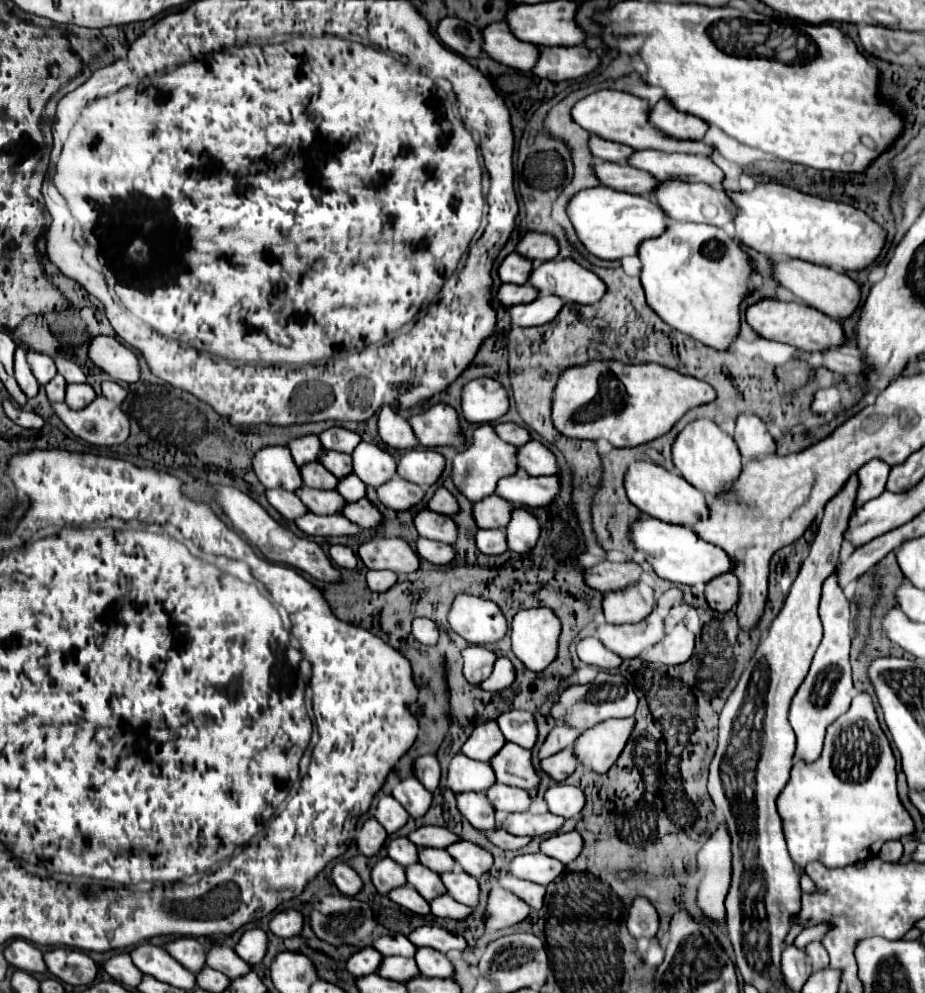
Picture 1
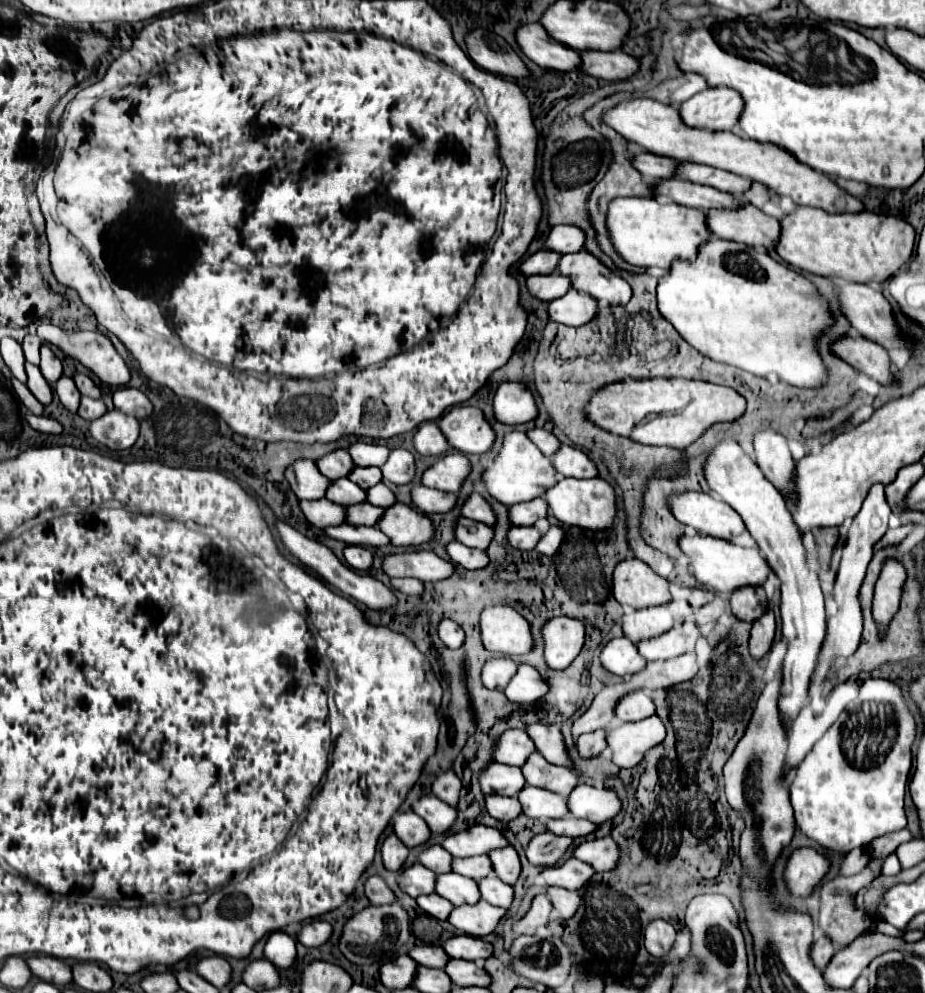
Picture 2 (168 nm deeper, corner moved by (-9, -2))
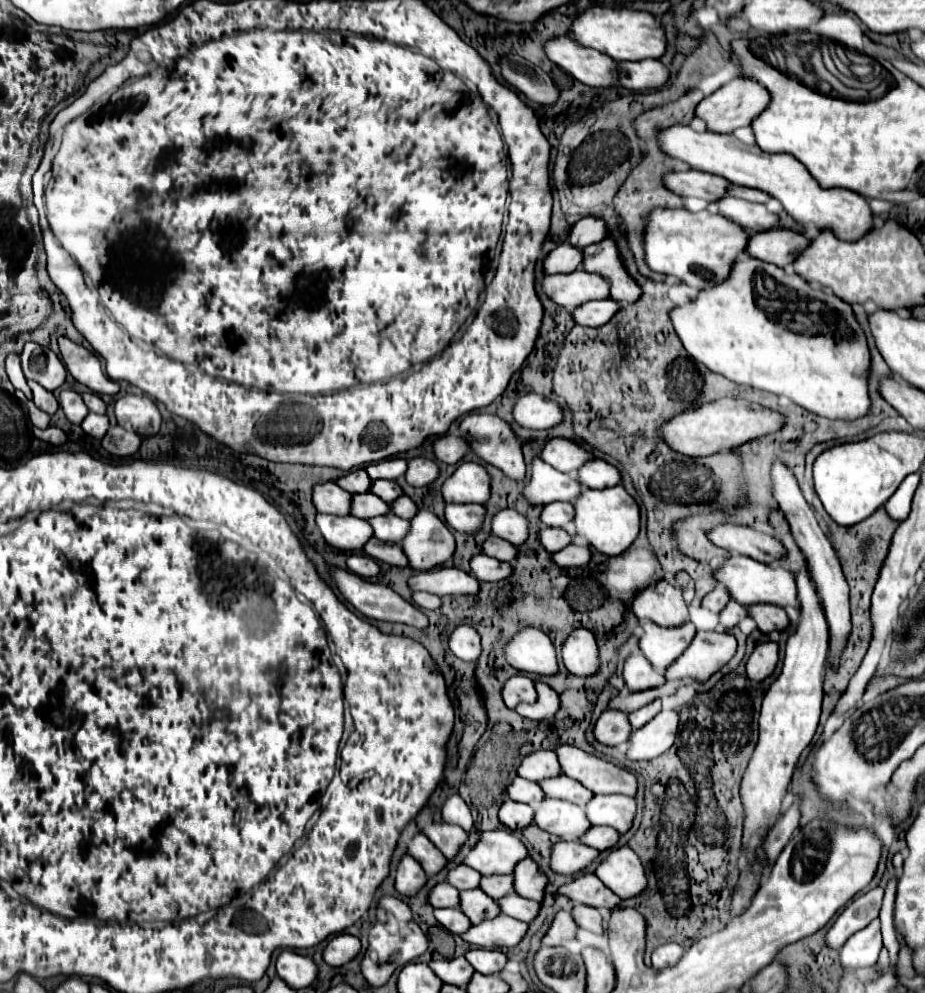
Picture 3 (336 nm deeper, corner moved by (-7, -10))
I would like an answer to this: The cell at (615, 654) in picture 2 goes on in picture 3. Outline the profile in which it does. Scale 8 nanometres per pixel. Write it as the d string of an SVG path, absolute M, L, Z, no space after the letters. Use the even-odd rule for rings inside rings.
M643 654L631 656L631 658L625 660L623 678L625 678L631 692L659 688L659 686L665 684L665 676L659 674L657 670L653 670L651 662Z

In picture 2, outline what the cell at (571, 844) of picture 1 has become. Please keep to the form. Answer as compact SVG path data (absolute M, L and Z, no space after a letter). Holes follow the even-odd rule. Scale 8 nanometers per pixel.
M611 836L603 838L583 838L573 846L573 856L593 866L597 872L607 872L615 866L619 858L619 848Z

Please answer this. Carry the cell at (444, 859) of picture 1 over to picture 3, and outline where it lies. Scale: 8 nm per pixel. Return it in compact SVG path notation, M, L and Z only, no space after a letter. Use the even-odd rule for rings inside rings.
M495 874L495 876L483 876L481 878L481 888L495 900L503 898L505 894L509 894L513 890L513 878L511 876L503 876L503 874Z

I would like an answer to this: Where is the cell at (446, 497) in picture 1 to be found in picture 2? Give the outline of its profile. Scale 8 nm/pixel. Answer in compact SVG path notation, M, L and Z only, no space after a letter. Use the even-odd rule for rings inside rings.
M471 494L471 496L463 502L463 506L461 506L461 514L463 514L465 518L485 522L487 526L493 526L493 524L495 524L495 514L493 514L489 502L487 502L481 494Z

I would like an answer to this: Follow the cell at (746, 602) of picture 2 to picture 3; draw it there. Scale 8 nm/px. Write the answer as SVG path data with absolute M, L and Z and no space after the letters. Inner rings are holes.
M755 604L749 608L749 616L757 622L757 626L763 634L771 634L775 630L789 628L789 616L781 606Z

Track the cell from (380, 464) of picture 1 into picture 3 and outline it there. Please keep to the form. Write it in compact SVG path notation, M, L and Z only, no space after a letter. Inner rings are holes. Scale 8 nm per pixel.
M415 458L409 462L409 470L407 470L405 478L411 486L427 486L427 484L433 484L439 478L439 474L441 474L441 470L435 460Z

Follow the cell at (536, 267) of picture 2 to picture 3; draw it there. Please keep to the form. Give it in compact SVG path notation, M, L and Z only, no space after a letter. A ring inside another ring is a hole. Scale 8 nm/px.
M563 242L557 246L547 258L545 258L545 272L557 274L557 272L575 272L581 268L581 250L575 246L569 246L569 242Z

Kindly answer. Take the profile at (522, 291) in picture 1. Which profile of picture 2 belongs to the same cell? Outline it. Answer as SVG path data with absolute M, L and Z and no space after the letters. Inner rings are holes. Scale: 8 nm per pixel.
M547 274L547 276L529 276L527 278L527 290L531 296L551 302L559 296L563 296L571 288L571 280L559 274Z

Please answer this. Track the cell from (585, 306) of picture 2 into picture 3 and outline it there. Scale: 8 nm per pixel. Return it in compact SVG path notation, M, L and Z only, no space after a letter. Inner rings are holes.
M607 298L607 300L591 300L591 302L585 302L583 306L575 308L573 318L581 326L603 326L619 310L621 310L621 304L613 302L611 298Z

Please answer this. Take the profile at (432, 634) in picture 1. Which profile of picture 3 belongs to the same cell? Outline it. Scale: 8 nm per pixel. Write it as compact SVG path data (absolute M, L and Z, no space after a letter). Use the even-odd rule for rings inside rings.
M459 626L449 638L451 652L467 662L475 662L481 656L481 636L471 626Z

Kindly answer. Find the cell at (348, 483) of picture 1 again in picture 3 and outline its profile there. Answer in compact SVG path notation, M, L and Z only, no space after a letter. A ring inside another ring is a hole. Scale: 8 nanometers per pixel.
M403 496L403 498L397 498L395 502L391 502L391 510L395 516L411 520L413 514L417 514L417 504L409 496Z

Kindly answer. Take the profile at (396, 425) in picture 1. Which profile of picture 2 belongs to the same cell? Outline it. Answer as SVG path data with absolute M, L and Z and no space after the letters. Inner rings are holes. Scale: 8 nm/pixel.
M423 422L413 434L413 446L423 456L439 456L449 450L449 444L435 422Z

